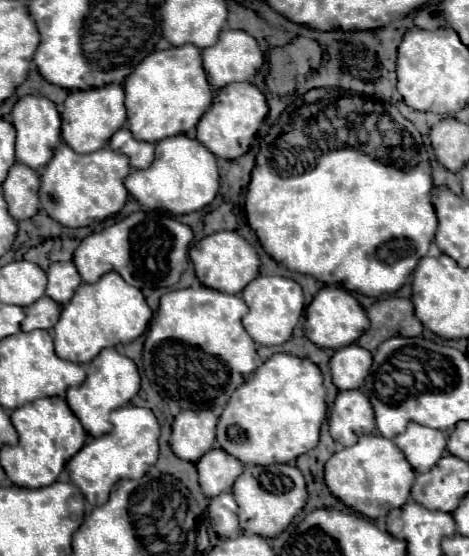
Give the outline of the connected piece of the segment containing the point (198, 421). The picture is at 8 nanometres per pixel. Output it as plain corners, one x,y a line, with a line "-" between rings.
181,410
173,422
171,450
189,462
197,462
215,442
217,416
211,410

